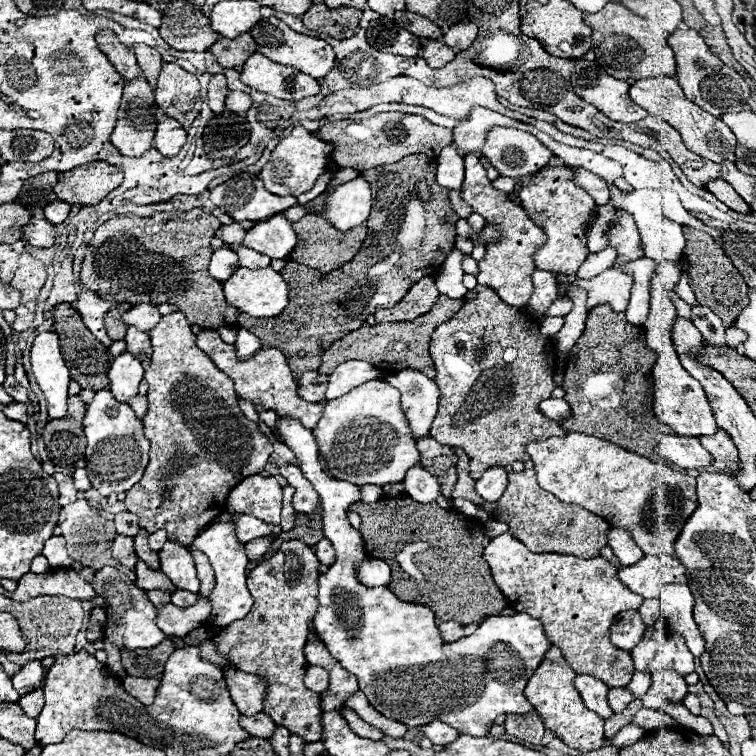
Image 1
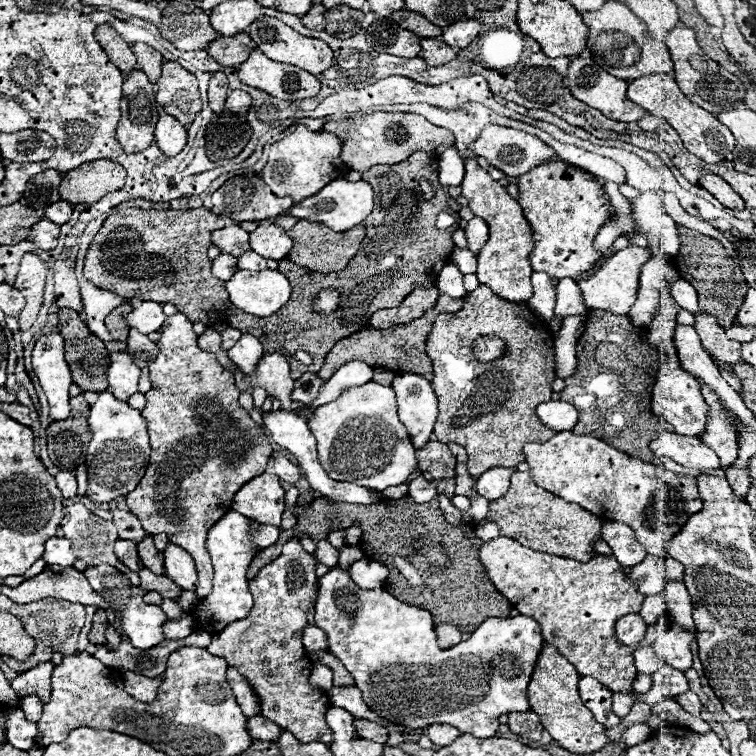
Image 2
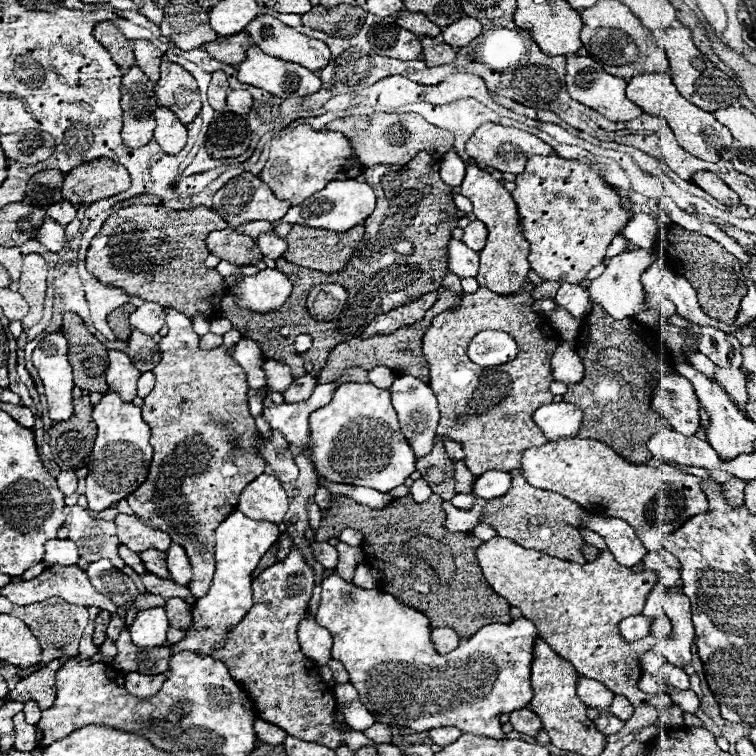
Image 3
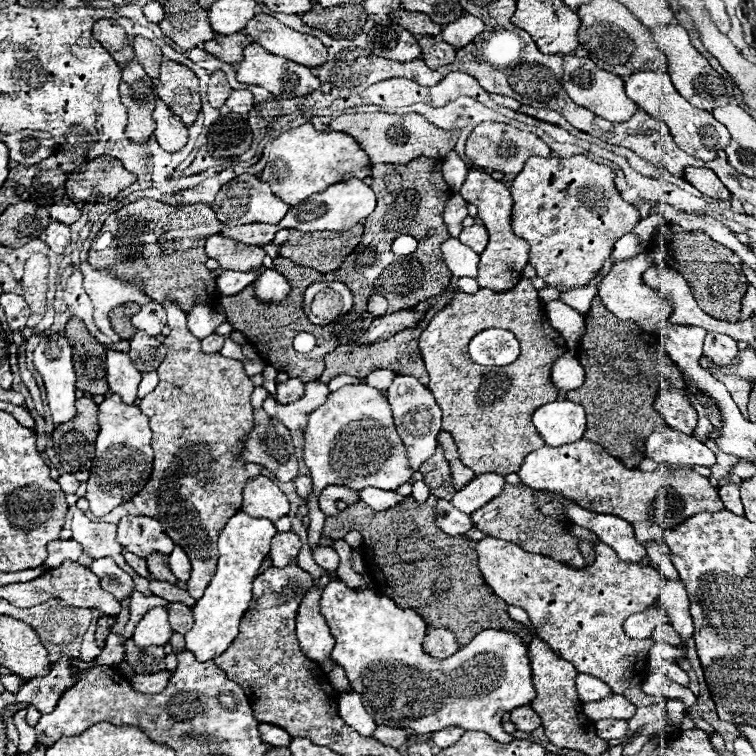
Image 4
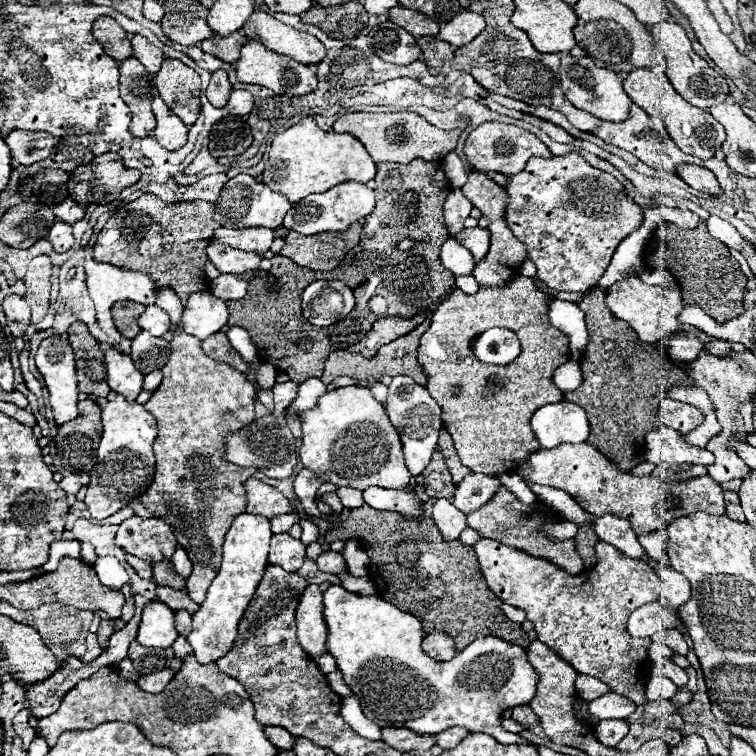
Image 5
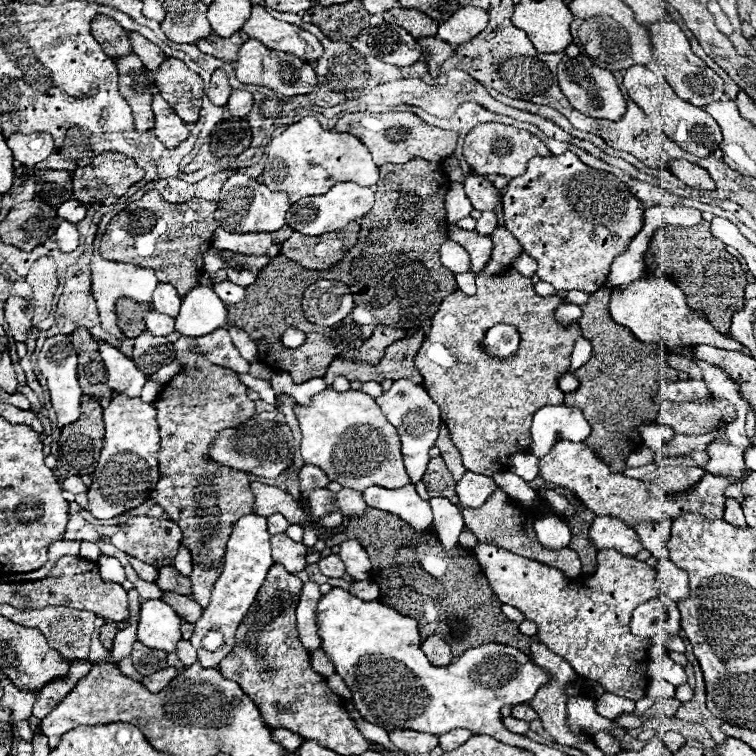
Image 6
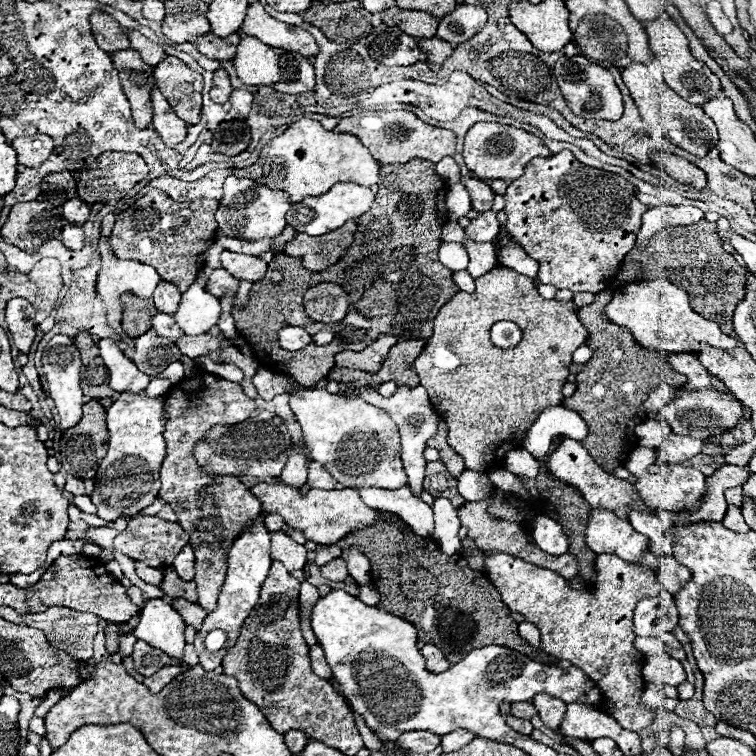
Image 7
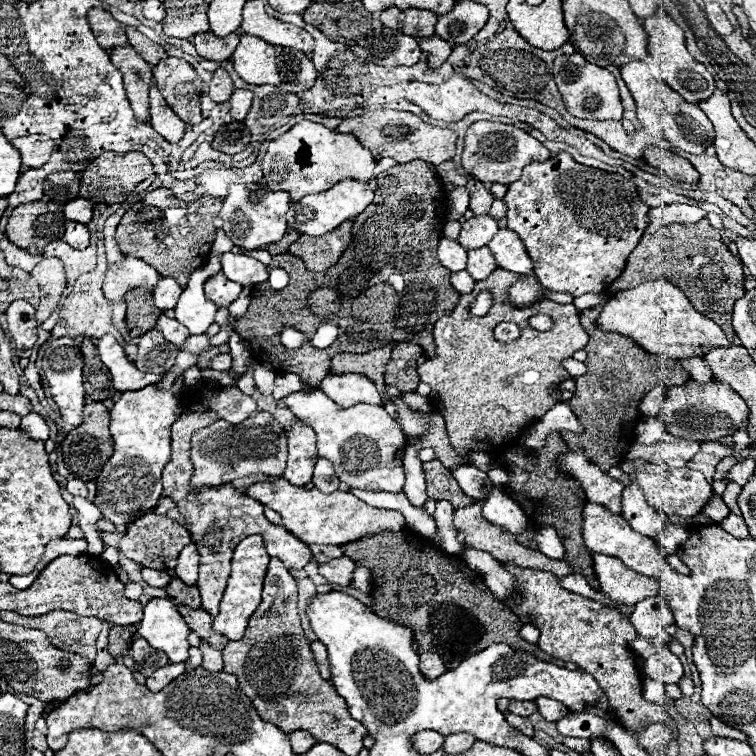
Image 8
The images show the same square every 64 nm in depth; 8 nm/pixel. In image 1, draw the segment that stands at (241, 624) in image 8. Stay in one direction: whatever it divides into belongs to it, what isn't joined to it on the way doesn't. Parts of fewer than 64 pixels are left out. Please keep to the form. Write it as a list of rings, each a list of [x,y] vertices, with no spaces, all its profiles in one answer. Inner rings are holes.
[[[232,518],[212,524],[208,530],[204,530],[196,538],[196,542],[194,542],[192,548],[202,550],[210,558],[210,564],[212,564],[212,568],[216,572],[216,586],[214,586],[212,594],[208,596],[208,602],[212,606],[212,612],[210,612],[210,618],[204,622],[204,626],[210,626],[210,628],[228,626],[234,620],[244,618],[250,612],[250,608],[252,608],[252,596],[250,596],[250,592],[246,588],[248,556],[246,556],[244,542],[240,542],[236,538],[236,526],[234,526]]]

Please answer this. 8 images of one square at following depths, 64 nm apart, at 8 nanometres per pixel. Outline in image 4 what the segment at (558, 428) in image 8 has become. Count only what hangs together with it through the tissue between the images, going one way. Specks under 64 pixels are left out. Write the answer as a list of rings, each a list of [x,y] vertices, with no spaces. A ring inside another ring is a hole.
[[[556,400],[540,406],[534,412],[532,422],[544,438],[546,446],[560,446],[582,440],[586,430],[584,408],[568,400]]]

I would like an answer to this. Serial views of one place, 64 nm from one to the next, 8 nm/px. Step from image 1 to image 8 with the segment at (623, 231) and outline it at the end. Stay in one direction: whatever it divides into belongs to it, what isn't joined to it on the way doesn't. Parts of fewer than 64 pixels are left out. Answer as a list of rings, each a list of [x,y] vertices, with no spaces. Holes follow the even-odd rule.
[[[664,278],[616,292],[598,314],[596,326],[604,328],[606,332],[616,332],[620,336],[632,338],[650,354],[660,354],[674,360],[696,358],[704,356],[708,348],[730,346],[728,338],[718,328],[718,324],[700,314],[684,296],[684,292],[680,292]]]

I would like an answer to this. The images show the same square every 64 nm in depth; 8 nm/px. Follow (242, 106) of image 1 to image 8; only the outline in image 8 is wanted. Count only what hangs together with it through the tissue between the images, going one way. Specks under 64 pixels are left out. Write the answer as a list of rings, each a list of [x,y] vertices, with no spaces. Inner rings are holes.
[[[234,90],[230,98],[230,114],[234,120],[244,120],[252,104],[252,92],[250,90]]]

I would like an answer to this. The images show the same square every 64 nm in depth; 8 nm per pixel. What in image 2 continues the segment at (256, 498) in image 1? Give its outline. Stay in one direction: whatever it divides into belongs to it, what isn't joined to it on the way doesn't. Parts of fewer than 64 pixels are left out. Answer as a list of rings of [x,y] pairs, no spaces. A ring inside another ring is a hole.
[[[274,474],[252,478],[234,496],[232,510],[260,524],[280,526],[284,512],[284,488],[280,486],[280,478]]]

